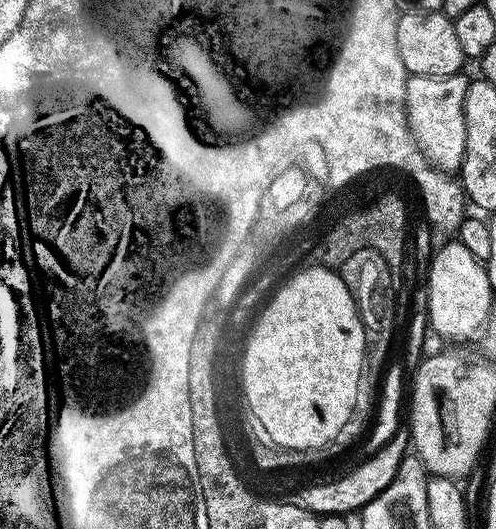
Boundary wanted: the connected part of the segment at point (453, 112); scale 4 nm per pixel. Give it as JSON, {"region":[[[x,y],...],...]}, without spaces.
{"region":[[[462,72],[451,76],[419,76],[409,79],[407,109],[417,146],[425,154],[430,166],[446,172],[460,171],[467,148],[467,120],[465,101],[470,75]]]}

